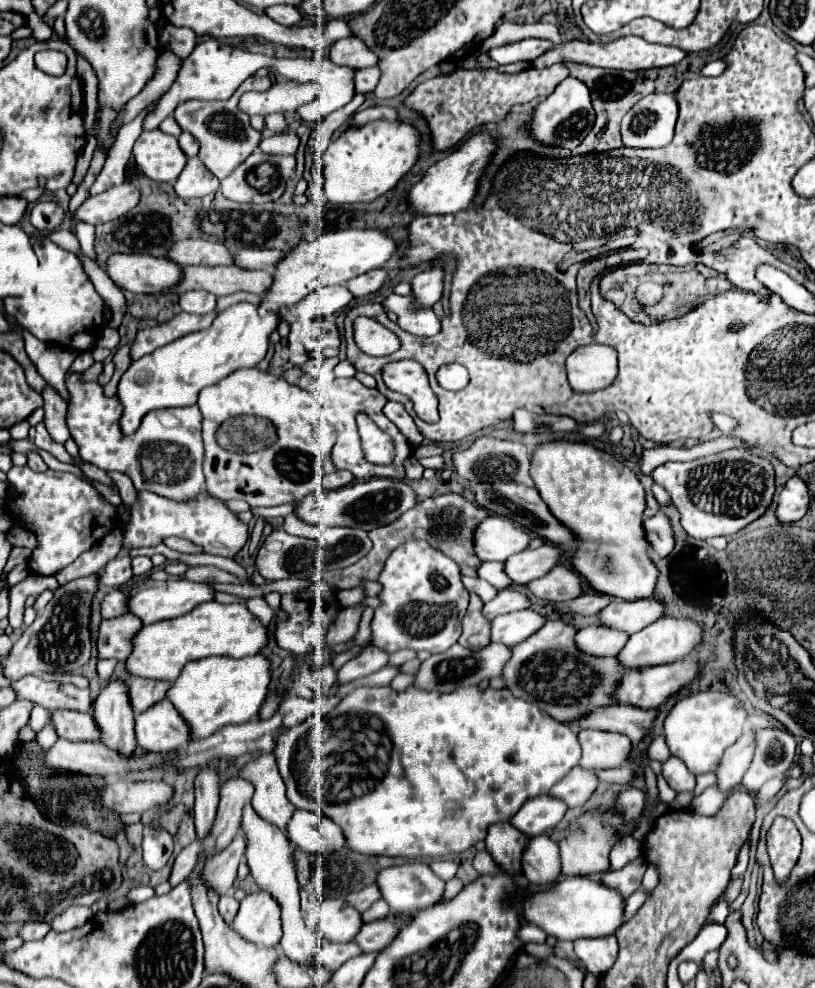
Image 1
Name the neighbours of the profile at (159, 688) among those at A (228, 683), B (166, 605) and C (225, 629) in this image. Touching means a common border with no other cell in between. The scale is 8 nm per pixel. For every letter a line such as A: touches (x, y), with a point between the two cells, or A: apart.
A: touches (166, 691)
B: apart
C: touches (150, 679)

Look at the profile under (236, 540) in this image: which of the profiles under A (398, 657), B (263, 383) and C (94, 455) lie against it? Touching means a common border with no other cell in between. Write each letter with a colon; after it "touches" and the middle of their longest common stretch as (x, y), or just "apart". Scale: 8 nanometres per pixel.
A: apart
B: touches (214, 497)
C: touches (171, 499)

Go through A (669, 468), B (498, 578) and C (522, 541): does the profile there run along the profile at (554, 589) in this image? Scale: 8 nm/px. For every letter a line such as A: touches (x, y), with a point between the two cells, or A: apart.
A: apart
B: apart
C: apart

